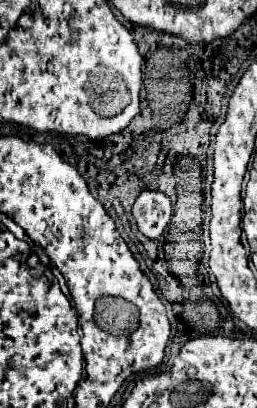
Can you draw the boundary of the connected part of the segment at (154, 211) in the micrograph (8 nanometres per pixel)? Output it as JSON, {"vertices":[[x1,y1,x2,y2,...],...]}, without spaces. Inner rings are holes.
{"vertices":[[142,191,132,207,132,215,140,233,150,239,158,239,172,217,170,199,160,191]]}

